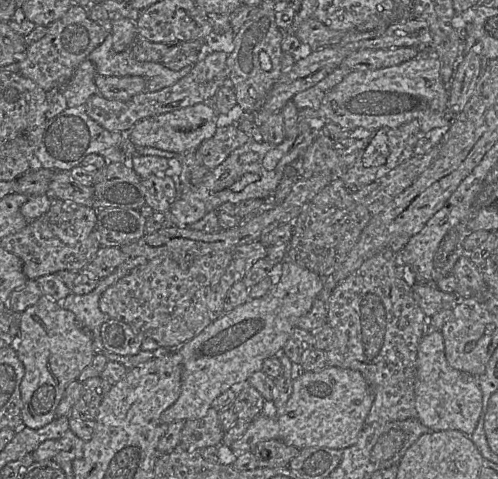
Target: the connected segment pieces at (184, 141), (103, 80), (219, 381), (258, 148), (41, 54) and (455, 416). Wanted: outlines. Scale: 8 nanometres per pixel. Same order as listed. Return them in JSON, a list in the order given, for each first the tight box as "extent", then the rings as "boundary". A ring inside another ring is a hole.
[{"extent":[127,103,222,155],"boundary":[[[198,103],[144,118],[128,131],[127,138],[135,147],[154,147],[184,155],[196,150],[203,141],[213,137],[222,121],[220,114],[211,103]]]},{"extent":[94,75,145,101],"boundary":[[[97,75],[94,82],[97,94],[111,100],[127,101],[145,89],[145,79],[140,76]]]},{"extent":[161,258,323,424],"boundary":[[[285,258],[282,261],[282,272],[267,294],[256,299],[248,299],[230,312],[222,314],[209,324],[202,332],[180,346],[182,356],[181,393],[178,399],[161,415],[162,422],[170,424],[178,420],[189,420],[203,417],[213,405],[215,399],[230,389],[234,384],[247,383],[248,378],[262,370],[266,359],[283,351],[298,320],[307,314],[323,288],[323,278]]]},{"extent":[168,119,316,227],"boundary":[[[300,119],[297,125],[298,135],[295,138],[286,137],[281,144],[274,145],[264,141],[252,140],[238,147],[220,165],[210,170],[199,185],[179,193],[168,210],[171,225],[189,227],[226,202],[238,204],[253,198],[271,200],[282,178],[284,168],[301,156],[316,138],[316,131],[309,127],[306,119]],[[247,153],[252,155],[251,161],[241,163],[241,157]]]},{"extent":[18,5,106,92],"boundary":[[[73,5],[63,17],[47,27],[47,33],[43,38],[27,47],[25,57],[18,62],[19,73],[34,81],[46,92],[60,89],[106,37],[105,30],[87,16],[87,8]]]},{"extent":[414,331,482,436],"boundary":[[[440,331],[425,334],[418,345],[414,396],[417,418],[430,430],[459,430],[467,436],[475,430],[482,410],[482,391],[474,376],[448,364]]]}]

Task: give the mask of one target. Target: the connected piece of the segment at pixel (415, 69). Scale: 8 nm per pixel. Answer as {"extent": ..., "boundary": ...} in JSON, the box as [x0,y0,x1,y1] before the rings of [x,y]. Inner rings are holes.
{"extent":[318,50,451,134],"boundary":[[[421,50],[421,55],[387,68],[377,70],[352,70],[339,84],[323,98],[318,116],[327,122],[334,122],[349,131],[364,128],[375,131],[382,127],[396,128],[412,120],[417,120],[423,134],[435,128],[447,127],[451,124],[448,110],[449,91],[442,82],[440,61],[430,50]]]}

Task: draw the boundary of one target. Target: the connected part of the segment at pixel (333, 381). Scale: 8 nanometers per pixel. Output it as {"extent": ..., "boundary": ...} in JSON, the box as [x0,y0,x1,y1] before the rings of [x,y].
{"extent":[230,363,373,454],"boundary":[[[293,363],[293,391],[286,403],[284,414],[269,416],[261,411],[252,420],[245,433],[231,444],[230,449],[240,454],[269,439],[280,440],[300,450],[308,447],[345,449],[356,443],[372,403],[373,393],[359,371],[333,366],[326,366],[320,371],[303,371],[301,366]]]}

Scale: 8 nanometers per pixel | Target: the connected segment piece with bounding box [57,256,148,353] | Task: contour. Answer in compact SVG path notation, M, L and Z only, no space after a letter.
M142 256L128 258L113 273L100 279L96 288L90 293L85 295L70 293L63 300L57 301L63 308L74 313L77 322L91 336L96 353L102 353L105 349L101 342L100 328L104 322L110 319L99 307L102 294L133 268L145 264L147 261L148 259Z

